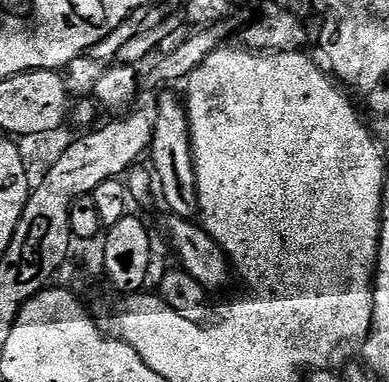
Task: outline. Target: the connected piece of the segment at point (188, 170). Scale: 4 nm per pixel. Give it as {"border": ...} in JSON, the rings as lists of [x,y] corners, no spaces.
{"border":[[[173,91],[161,93],[158,112],[154,116],[154,137],[150,143],[149,159],[154,159],[153,175],[156,177],[160,196],[166,199],[169,210],[175,216],[194,218],[199,215],[198,183],[194,169],[194,154],[190,146],[190,118],[186,115],[186,105],[173,96]]]}

